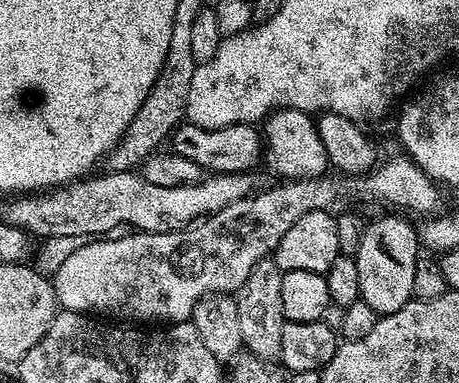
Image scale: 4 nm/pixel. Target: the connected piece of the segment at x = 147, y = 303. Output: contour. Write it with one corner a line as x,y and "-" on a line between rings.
408,156
400,157
393,158
390,162
382,161
360,180
353,176
345,176
340,178
340,182
337,178
320,176
285,180
277,184
281,186
273,186
270,190
258,189
248,198
200,219
188,228
168,230
162,234
125,232
129,234
123,235
122,238
105,236
100,240
86,241
79,249
71,252
58,268
57,274
52,275
57,305
62,311
74,310
76,314
108,316
113,320
130,318
133,321
130,323
133,324
188,322
193,317
195,304
201,298
225,296
228,295
225,294
228,290
229,293
236,292
243,280
247,280
247,272
251,272
251,268
259,259
272,255
279,240
283,240
283,232
287,232
287,228
291,228
291,224
295,224
299,216
307,216
307,212
316,210
329,210
332,202
341,193
365,193
369,198
386,198
391,205
398,206
397,210
401,212
410,210
413,214
421,214
420,216
436,215
442,209
441,198
437,195
438,187
426,178
423,171

